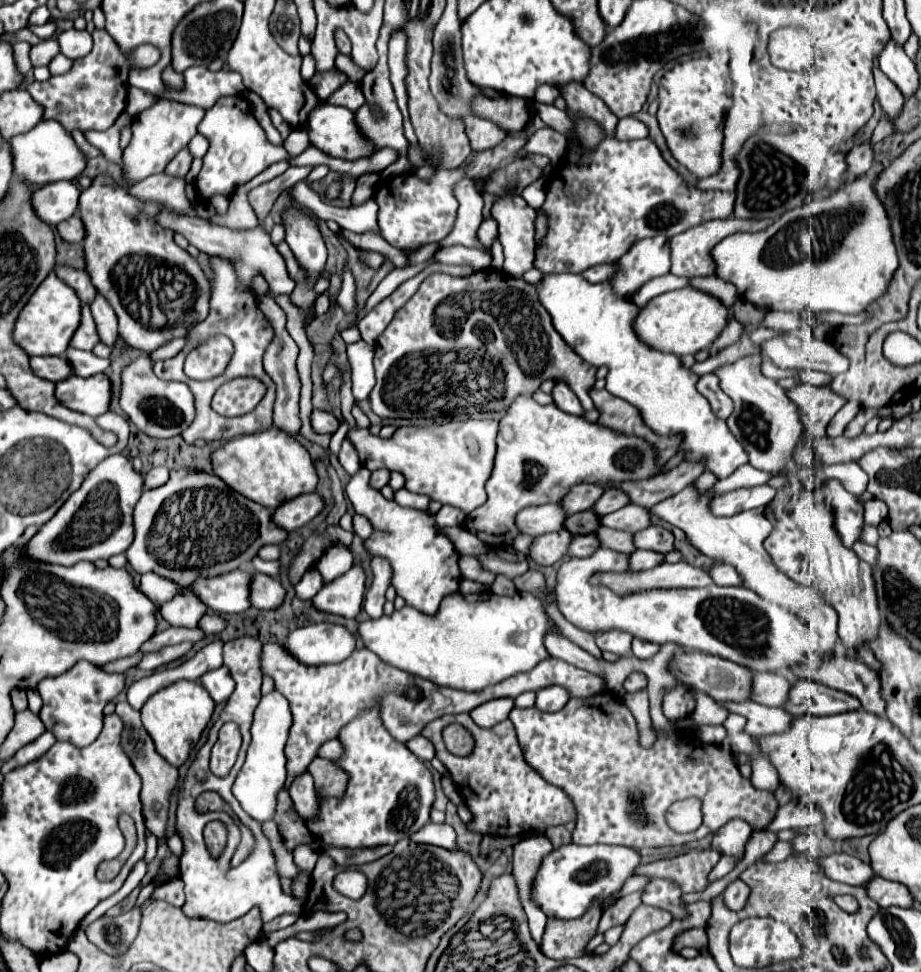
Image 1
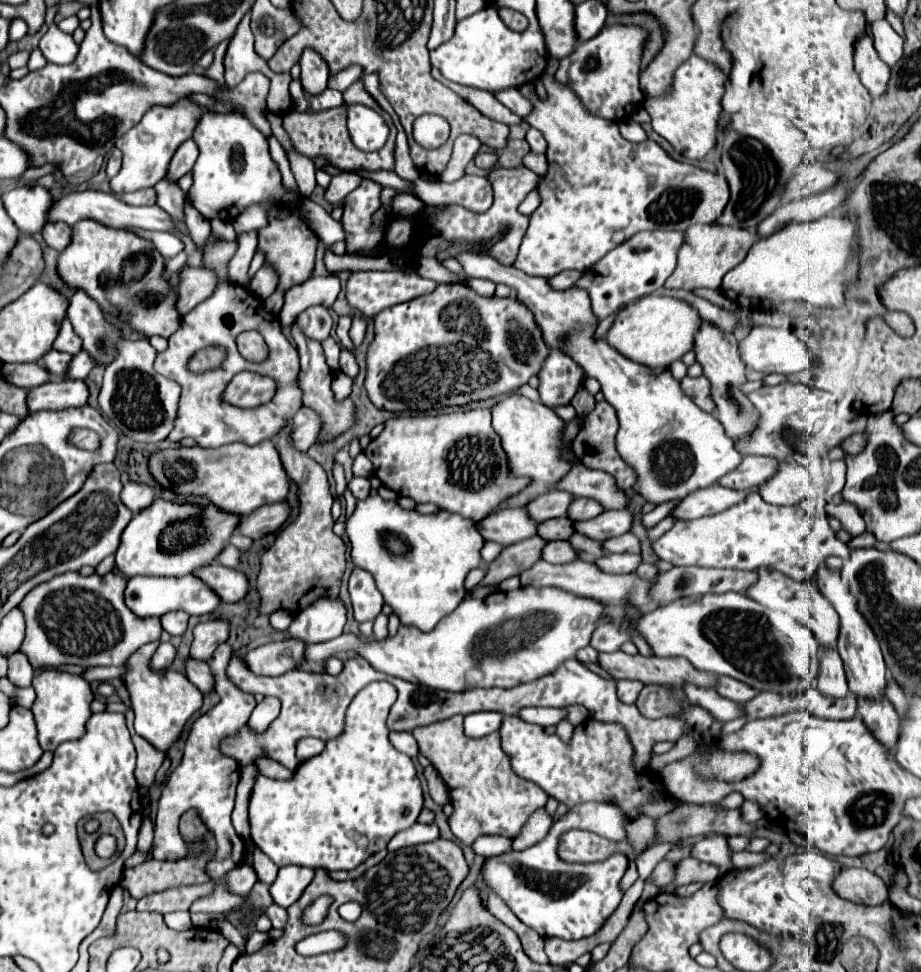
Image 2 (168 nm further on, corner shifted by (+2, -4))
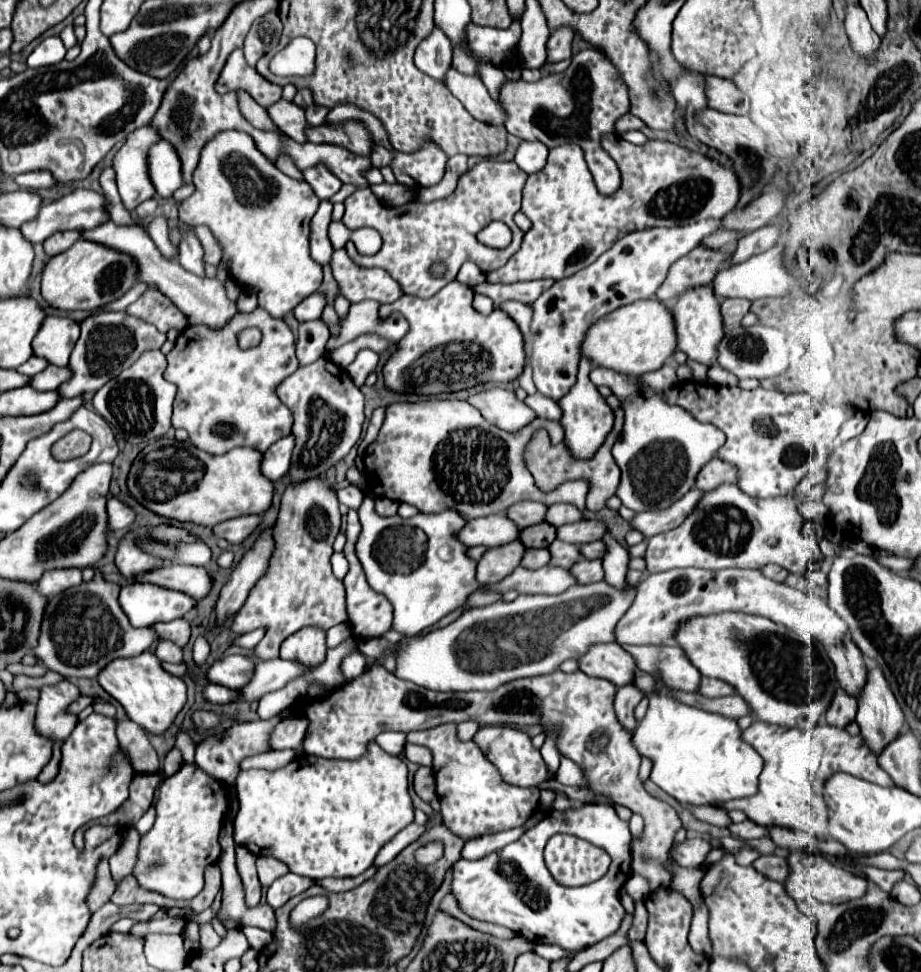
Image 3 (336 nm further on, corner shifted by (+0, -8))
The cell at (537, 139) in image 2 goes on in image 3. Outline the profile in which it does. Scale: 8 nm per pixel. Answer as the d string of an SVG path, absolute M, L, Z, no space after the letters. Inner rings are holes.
M584 48L572 56L572 64L562 74L542 76L532 84L524 80L510 80L502 88L500 100L502 106L508 104L510 120L506 122L506 130L510 134L520 140L538 140L548 148L568 142L578 144L586 152L586 162L598 190L602 194L612 194L618 190L618 166L602 150L600 138L616 132L616 120L630 110L630 96L626 82L606 54L596 48Z

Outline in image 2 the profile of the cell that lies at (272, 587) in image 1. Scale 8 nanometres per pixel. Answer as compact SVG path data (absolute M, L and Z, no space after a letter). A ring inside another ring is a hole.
M208 564L192 572L192 576L200 576L216 594L220 594L222 602L238 602L246 596L248 578L234 568L226 568L222 564Z

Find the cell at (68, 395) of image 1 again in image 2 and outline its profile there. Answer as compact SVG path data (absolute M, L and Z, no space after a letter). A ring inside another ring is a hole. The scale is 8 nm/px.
M60 380L46 382L38 388L28 390L28 410L62 410L62 408L78 408L88 400L88 388L84 380Z

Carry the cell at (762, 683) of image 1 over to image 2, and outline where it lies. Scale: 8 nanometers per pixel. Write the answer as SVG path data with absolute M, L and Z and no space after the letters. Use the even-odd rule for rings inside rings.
M718 676L716 692L720 692L720 696L728 696L728 700L736 700L736 702L748 702L758 694L754 688L742 684L740 680L734 680L730 676Z

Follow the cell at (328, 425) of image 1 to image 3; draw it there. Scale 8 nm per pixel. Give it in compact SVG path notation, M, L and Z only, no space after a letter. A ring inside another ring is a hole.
M292 434L282 438L282 440L278 440L278 442L274 442L264 452L262 470L266 470L266 476L270 480L278 480L288 472L290 460L292 460L292 452L294 452L294 436Z

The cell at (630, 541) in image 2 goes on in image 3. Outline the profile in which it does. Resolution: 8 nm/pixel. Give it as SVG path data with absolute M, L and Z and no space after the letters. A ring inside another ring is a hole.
M598 540L598 542L590 542L590 544L580 546L580 552L584 558L604 558L604 554L608 552L608 546L602 540Z

